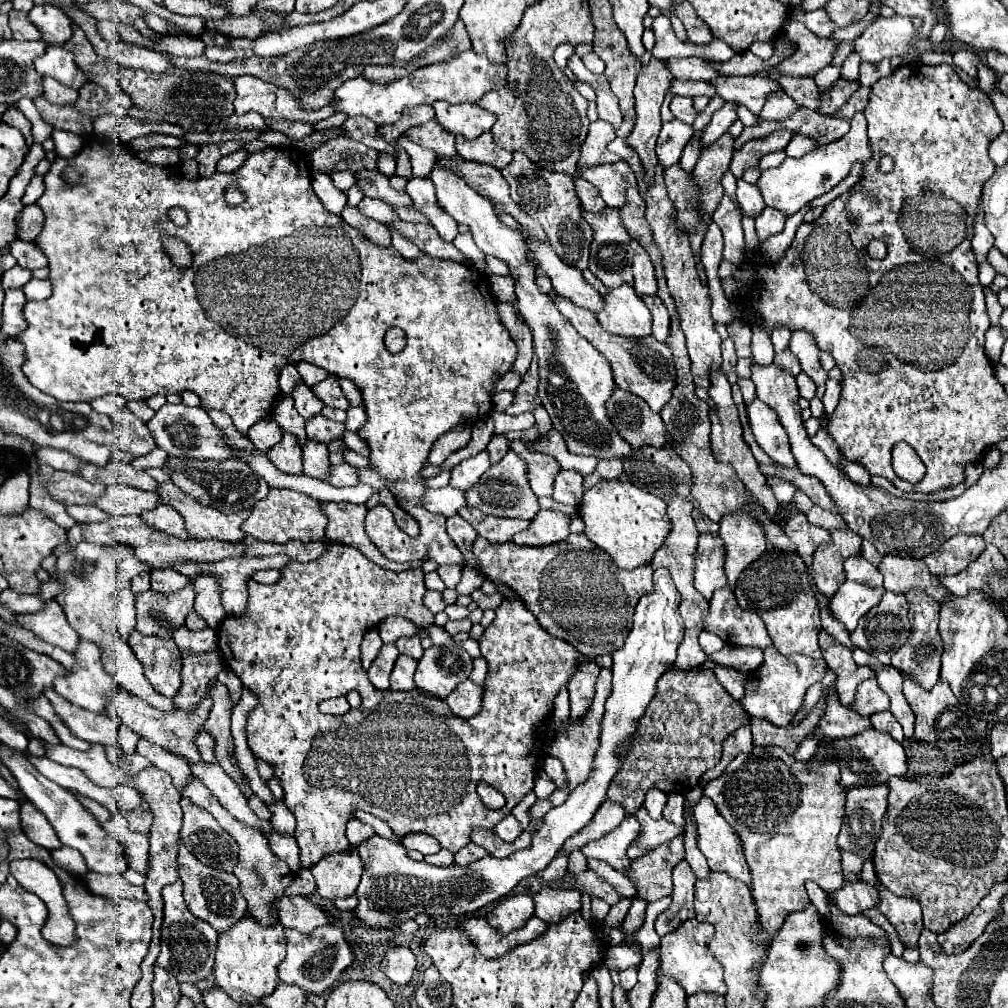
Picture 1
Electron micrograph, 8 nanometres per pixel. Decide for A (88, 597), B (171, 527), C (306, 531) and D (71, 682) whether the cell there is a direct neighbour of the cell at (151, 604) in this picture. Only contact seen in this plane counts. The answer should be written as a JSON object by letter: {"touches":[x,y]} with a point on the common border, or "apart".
{"A":{"touches":[135,612]},"B":"apart","C":"apart","D":"apart"}

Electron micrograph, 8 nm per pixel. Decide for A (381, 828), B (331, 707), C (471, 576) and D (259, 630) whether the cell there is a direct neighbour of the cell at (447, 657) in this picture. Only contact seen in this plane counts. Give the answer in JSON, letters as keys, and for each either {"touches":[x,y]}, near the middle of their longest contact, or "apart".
{"A":"apart","B":"apart","C":"apart","D":{"touches":[428,694]}}

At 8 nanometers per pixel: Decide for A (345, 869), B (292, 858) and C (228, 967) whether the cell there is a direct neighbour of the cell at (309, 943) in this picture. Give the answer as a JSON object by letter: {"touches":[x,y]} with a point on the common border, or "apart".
{"A":"apart","B":"apart","C":{"touches":[284,956]}}

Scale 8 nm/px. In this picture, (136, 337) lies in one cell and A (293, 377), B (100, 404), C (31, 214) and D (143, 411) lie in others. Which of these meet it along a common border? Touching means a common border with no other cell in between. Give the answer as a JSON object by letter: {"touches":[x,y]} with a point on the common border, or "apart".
{"A":{"touches":[279,376]},"B":{"touches":[104,395]},"C":{"touches":[44,220]},"D":{"touches":[137,399]}}

